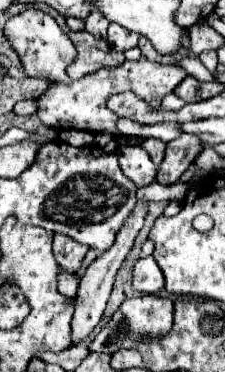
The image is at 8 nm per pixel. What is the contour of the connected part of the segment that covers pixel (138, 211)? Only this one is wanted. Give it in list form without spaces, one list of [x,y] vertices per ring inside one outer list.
[[[146,204],[134,208],[132,214],[130,214],[130,218],[126,220],[126,224],[118,230],[112,248],[108,248],[102,256],[98,256],[98,258],[86,268],[86,272],[82,274],[80,284],[78,284],[78,300],[76,300],[76,306],[74,306],[76,310],[74,310],[74,320],[72,320],[72,344],[78,344],[78,342],[86,340],[86,338],[90,336],[90,332],[94,330],[94,326],[100,322],[102,312],[104,312],[106,302],[108,302],[110,292],[112,292],[112,284],[114,284],[116,272],[118,272],[118,268],[122,266],[122,262],[126,260],[128,252],[132,250],[134,240],[136,240],[140,228],[142,228],[142,224],[144,224],[144,216],[146,216]]]

